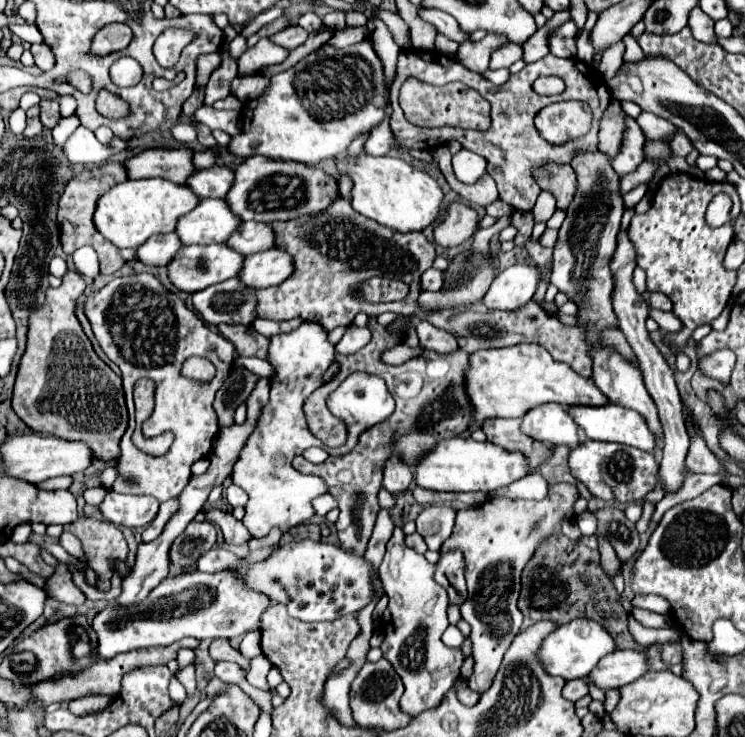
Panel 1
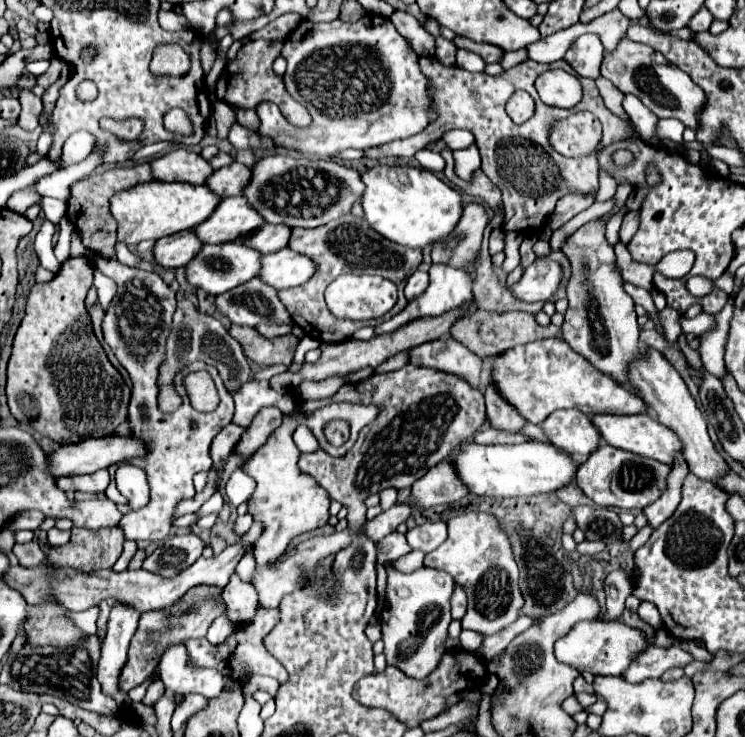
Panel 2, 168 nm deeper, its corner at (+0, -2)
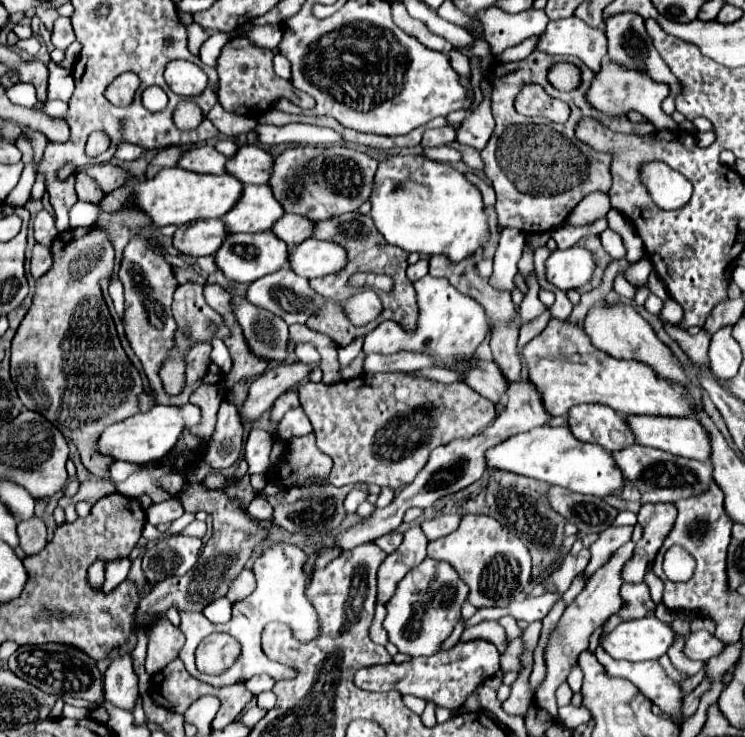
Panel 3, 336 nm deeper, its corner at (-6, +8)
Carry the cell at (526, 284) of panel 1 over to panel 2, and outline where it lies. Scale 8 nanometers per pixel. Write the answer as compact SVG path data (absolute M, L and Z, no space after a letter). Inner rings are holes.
M537 258L529 268L525 268L519 282L515 282L509 290L515 298L523 302L549 300L561 282L561 266L549 258Z

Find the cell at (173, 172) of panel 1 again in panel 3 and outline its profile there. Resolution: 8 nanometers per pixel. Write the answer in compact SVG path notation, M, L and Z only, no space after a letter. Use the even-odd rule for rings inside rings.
M209 144L191 146L179 162L181 168L201 174L223 174L225 164L227 164L227 156L223 156L221 152L215 150L215 146Z

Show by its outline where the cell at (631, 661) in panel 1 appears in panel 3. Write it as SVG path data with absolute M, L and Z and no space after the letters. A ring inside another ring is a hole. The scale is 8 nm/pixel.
M707 630L693 632L685 642L685 654L693 660L707 662L711 656L717 656L727 644L723 640L717 640L717 636L709 634Z

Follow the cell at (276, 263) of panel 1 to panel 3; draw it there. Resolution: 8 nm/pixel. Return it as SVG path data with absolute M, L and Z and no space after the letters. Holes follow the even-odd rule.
M305 240L289 250L289 266L293 272L305 278L319 278L327 274L337 274L347 264L347 252L335 242Z

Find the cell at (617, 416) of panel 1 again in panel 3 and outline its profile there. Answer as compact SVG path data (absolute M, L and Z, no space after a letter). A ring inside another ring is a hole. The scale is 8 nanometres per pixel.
M629 416L629 426L637 436L637 442L643 446L659 448L675 456L695 458L707 462L711 456L711 440L709 432L701 426L697 418L669 418L669 416Z

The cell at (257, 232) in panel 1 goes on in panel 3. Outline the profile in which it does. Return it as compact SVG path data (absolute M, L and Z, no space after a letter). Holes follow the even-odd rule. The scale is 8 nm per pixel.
M285 214L283 218L277 220L277 224L273 224L273 232L277 232L277 236L281 240L285 240L289 246L297 246L301 242L305 242L307 238L313 238L313 228L315 222L297 214Z

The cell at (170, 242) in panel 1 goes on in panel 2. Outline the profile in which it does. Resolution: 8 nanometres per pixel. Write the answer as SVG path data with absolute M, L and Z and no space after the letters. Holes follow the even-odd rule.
M185 230L183 234L173 234L155 242L153 258L155 258L155 264L163 268L179 268L179 266L185 266L199 248L201 244L195 238L195 234L191 230Z

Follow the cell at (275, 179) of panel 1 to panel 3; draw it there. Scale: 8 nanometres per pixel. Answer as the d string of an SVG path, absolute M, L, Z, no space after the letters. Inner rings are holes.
M297 146L285 150L275 160L275 172L269 186L285 212L301 214L315 222L327 220L353 212L369 200L377 164L375 158L347 146Z

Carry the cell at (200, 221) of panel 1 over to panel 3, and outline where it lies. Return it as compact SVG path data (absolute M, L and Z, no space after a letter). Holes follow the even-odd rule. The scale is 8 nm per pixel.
M245 186L239 204L223 216L227 232L265 232L285 214L267 186Z

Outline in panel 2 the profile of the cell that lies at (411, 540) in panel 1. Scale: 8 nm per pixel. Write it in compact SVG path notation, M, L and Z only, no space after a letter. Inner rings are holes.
M393 532L387 538L383 538L381 542L377 542L377 562L379 564L397 560L409 552L411 552L411 546L407 544L405 534L401 534L401 532Z

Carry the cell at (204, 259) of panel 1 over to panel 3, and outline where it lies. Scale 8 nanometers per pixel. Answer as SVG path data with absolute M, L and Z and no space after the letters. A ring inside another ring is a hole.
M271 230L257 234L229 234L219 252L215 254L215 262L229 280L251 284L253 280L267 276L269 272L277 272L285 264L289 264L289 248Z

